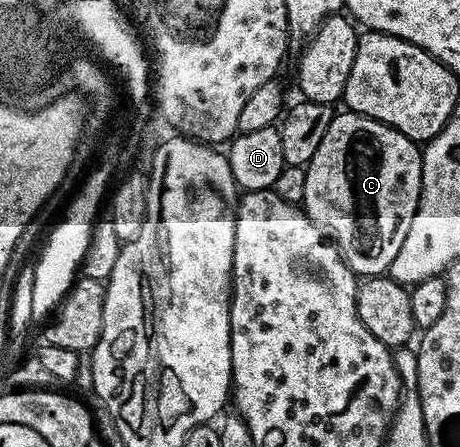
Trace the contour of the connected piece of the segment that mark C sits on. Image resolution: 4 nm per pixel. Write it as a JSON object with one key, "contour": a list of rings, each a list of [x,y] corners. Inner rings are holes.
{"contour":[[[350,112],[336,113],[313,160],[305,169],[305,196],[301,203],[307,217],[324,231],[336,234],[337,245],[347,266],[356,276],[383,276],[390,271],[401,244],[413,224],[423,187],[423,156],[420,147],[401,132],[372,118]]]}

